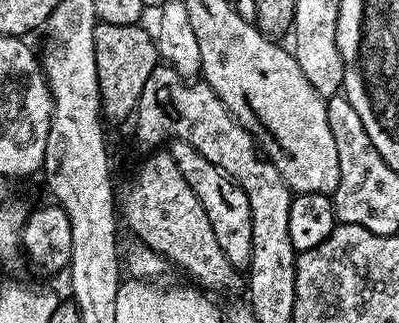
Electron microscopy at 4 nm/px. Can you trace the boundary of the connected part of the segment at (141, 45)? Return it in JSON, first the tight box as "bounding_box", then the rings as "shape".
{"bounding_box":[95,22,159,122],"shape":[[[98,22],[95,28],[95,68],[97,69],[97,83],[101,93],[101,113],[106,119],[121,122],[124,118],[134,117],[139,96],[143,96],[143,84],[147,84],[147,76],[159,64],[157,44],[152,33],[144,30],[144,25],[120,26],[119,24],[103,24]]]}

